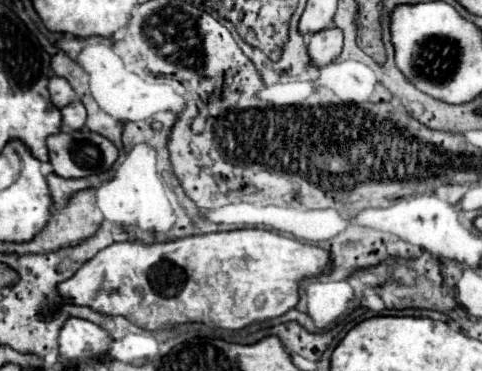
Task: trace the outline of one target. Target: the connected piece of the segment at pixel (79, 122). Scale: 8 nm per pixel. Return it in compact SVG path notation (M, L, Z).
M75 101L75 103L69 103L67 107L63 107L63 125L67 129L81 129L85 125L85 119L87 119L87 113L85 113L85 107L81 101Z

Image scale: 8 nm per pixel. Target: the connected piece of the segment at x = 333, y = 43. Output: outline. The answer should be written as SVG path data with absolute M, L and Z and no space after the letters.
M335 27L313 33L309 39L309 59L315 67L325 67L331 61L335 61L341 55L341 47L343 47L343 33Z

